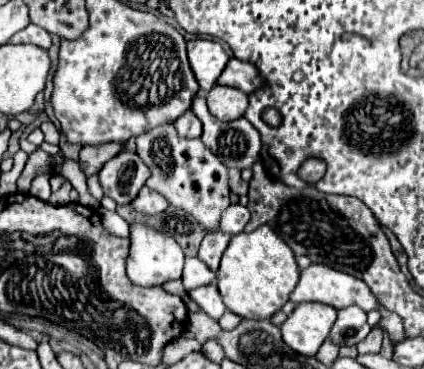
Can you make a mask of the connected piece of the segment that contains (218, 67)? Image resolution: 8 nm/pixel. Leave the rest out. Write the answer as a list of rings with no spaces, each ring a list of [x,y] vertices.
[[[194,39],[187,42],[187,56],[194,76],[202,92],[210,92],[216,78],[228,62],[228,54],[218,42],[208,39]]]

